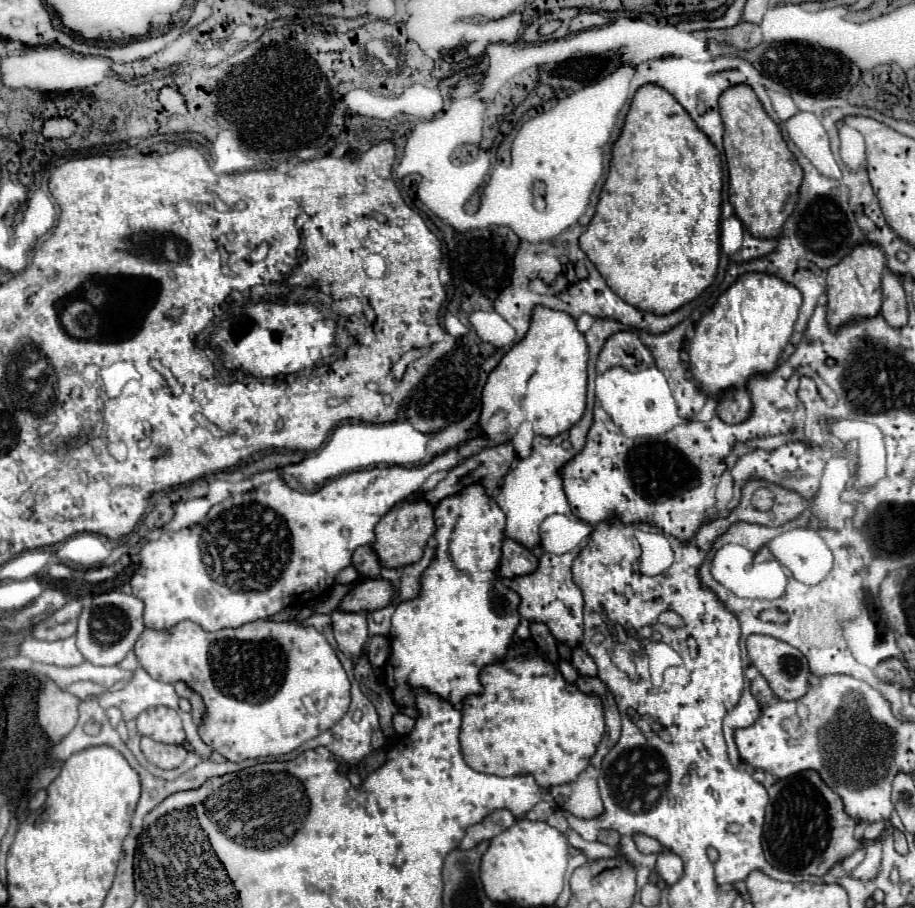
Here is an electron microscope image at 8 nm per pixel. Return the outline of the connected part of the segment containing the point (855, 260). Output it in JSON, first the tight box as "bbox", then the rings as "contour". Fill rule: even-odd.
{"bbox":[828,244,886,330],"contour":[[[858,244],[838,262],[828,270],[828,324],[832,330],[838,326],[856,320],[856,318],[868,318],[876,316],[880,312],[882,304],[882,288],[880,288],[880,278],[886,268],[886,256],[880,246],[876,244]]]}

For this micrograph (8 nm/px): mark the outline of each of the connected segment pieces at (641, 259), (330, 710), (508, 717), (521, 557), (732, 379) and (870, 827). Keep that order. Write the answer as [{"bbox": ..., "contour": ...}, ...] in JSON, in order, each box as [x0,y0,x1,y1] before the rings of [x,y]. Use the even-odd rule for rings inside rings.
[{"bbox":[580,84,722,314],"contour":[[[658,84],[636,90],[622,132],[612,146],[608,178],[602,186],[596,214],[580,236],[580,250],[590,258],[606,284],[628,304],[668,314],[702,294],[716,276],[720,254],[722,160],[716,146],[694,126],[680,102]]]},{"bbox":[134,620,350,762],"contour":[[[184,620],[170,630],[146,628],[134,650],[140,666],[154,680],[166,684],[186,682],[202,696],[204,716],[198,726],[198,734],[212,750],[220,752],[230,762],[288,754],[334,726],[350,706],[350,680],[346,670],[332,646],[314,626],[254,620],[240,628],[206,632],[196,622]]]},{"bbox":[460,638,606,790],"contour":[[[532,638],[520,640],[518,644],[512,642],[504,658],[482,668],[480,682],[484,686],[484,692],[468,696],[462,708],[460,746],[462,756],[470,768],[496,776],[534,774],[534,780],[544,790],[560,784],[570,784],[582,770],[586,770],[606,728],[602,698],[584,694],[574,684],[566,682],[560,670],[556,670],[556,666],[544,658],[540,646]]]},{"bbox":[498,538,538,578],"contour":[[[506,538],[502,544],[502,558],[498,566],[500,578],[516,578],[534,572],[538,566],[538,558],[518,542]]]},{"bbox":[688,272,800,396],"contour":[[[746,272],[738,276],[696,324],[688,350],[694,380],[704,392],[718,396],[726,388],[746,386],[752,374],[772,372],[790,340],[800,304],[800,290],[776,274]]]},{"bbox":[864,820,884,840],"contour":[[[878,820],[878,822],[868,822],[868,824],[864,824],[864,838],[866,838],[866,840],[878,838],[878,836],[882,834],[882,830],[884,830],[884,822],[882,822],[882,820]]]}]

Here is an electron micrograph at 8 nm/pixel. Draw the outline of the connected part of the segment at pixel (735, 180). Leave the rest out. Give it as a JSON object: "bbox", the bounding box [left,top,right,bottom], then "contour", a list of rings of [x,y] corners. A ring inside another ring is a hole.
{"bbox":[720,86,802,238],"contour":[[[730,86],[722,92],[720,100],[720,116],[724,122],[724,154],[728,162],[728,198],[742,220],[744,228],[756,238],[778,238],[782,224],[792,214],[794,204],[798,200],[798,188],[802,182],[802,168],[796,162],[794,154],[788,150],[780,126],[766,114],[762,104],[758,102],[754,90],[750,86]]]}

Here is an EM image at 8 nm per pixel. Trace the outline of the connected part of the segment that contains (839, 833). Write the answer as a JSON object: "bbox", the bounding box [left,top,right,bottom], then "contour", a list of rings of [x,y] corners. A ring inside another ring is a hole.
{"bbox":[764,770,860,876],"contour":[[[806,770],[790,778],[778,780],[768,788],[770,802],[764,824],[766,860],[794,874],[824,876],[836,862],[858,850],[860,842],[854,836],[856,820],[844,812],[842,798],[822,782],[816,770]]]}

